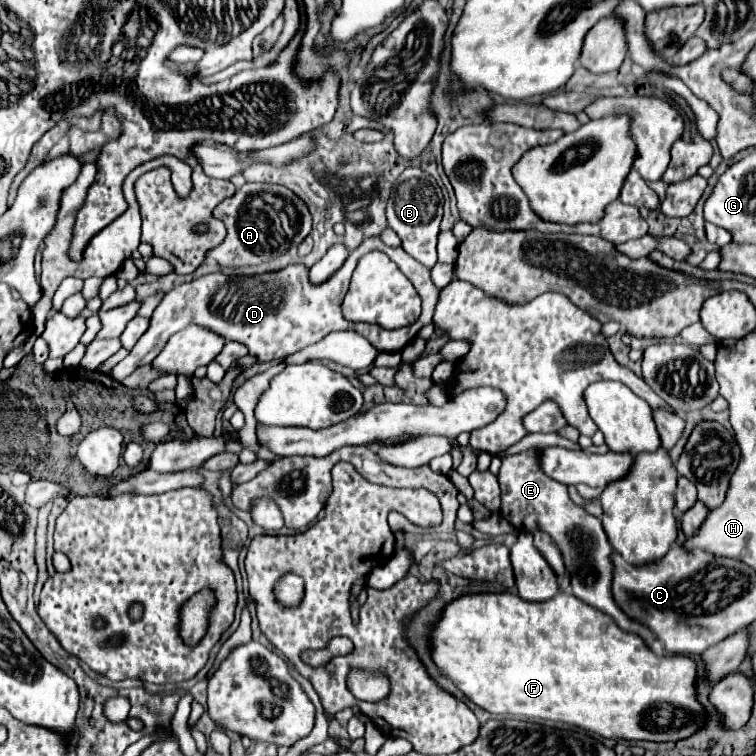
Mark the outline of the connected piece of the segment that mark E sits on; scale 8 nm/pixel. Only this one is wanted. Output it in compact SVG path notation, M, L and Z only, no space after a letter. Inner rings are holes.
M530 448L501 459L498 482L502 488L502 516L518 530L522 528L530 534L538 530L546 532L564 556L564 566L574 588L572 594L576 594L582 602L594 606L596 610L612 616L622 630L638 634L651 646L655 640L653 633L640 622L628 618L612 600L612 546L604 534L600 520L570 500L566 484L560 484L544 474L544 470L540 468L540 452L540 448Z

